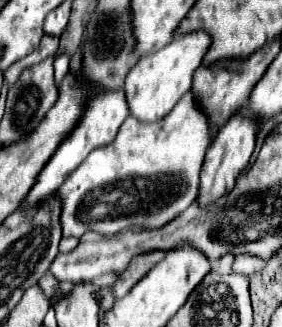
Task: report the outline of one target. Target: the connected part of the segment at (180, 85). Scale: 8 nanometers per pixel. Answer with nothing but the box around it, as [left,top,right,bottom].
[123,30,211,122]

